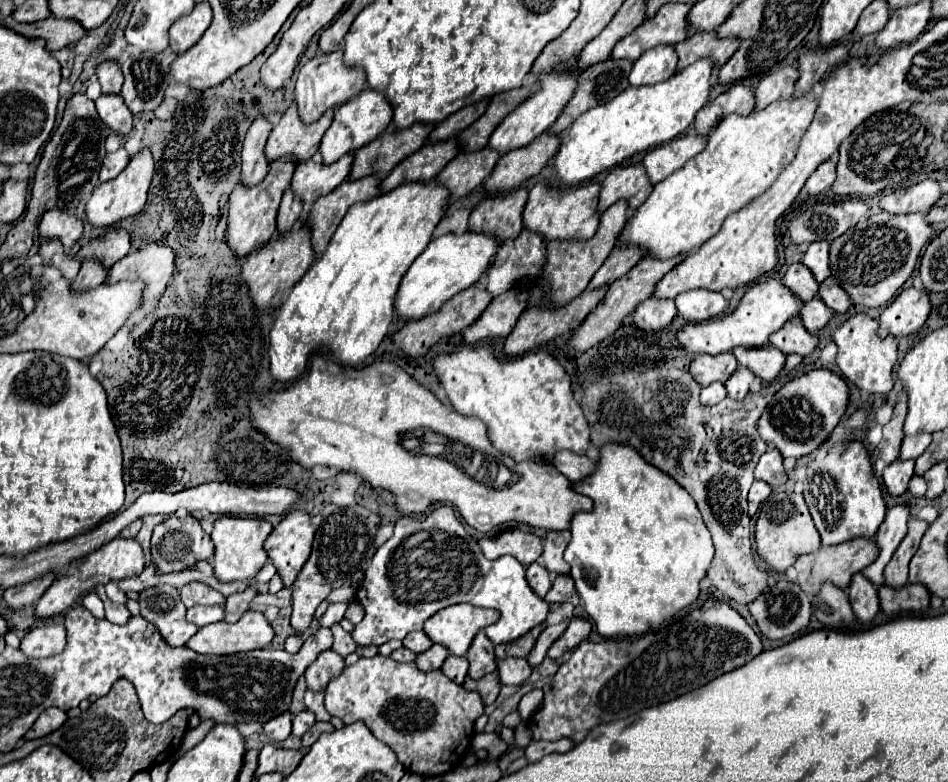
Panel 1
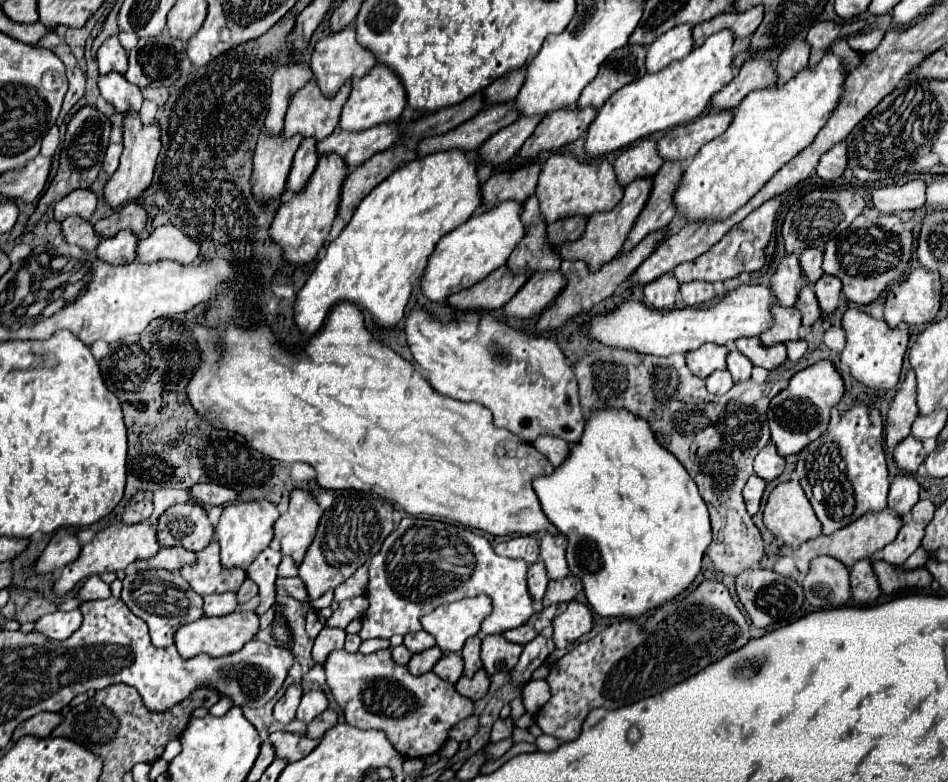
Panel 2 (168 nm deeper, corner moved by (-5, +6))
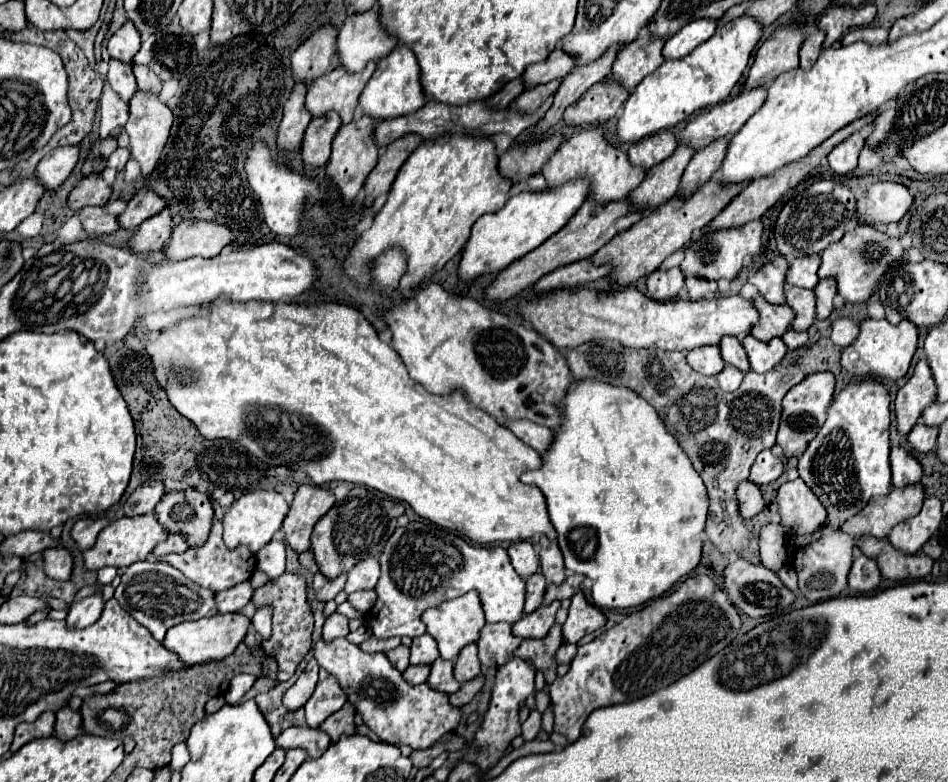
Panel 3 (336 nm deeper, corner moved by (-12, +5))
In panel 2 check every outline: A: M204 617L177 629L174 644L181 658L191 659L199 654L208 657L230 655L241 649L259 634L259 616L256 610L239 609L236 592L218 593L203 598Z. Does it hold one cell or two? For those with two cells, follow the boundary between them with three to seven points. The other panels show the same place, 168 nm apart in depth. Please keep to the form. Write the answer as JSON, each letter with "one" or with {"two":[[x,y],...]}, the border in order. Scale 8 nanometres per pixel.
{"A":{"two":[[238,609],[219,616],[204,616]]}}

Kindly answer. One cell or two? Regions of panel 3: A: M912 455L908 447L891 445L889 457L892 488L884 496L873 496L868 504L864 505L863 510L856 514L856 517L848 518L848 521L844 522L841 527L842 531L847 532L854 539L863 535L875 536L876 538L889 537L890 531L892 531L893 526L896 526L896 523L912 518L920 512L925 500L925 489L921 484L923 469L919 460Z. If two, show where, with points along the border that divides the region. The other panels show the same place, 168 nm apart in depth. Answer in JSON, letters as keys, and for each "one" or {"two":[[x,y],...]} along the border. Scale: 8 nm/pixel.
{"A":{"two":[[920,482],[902,487],[892,487]]}}

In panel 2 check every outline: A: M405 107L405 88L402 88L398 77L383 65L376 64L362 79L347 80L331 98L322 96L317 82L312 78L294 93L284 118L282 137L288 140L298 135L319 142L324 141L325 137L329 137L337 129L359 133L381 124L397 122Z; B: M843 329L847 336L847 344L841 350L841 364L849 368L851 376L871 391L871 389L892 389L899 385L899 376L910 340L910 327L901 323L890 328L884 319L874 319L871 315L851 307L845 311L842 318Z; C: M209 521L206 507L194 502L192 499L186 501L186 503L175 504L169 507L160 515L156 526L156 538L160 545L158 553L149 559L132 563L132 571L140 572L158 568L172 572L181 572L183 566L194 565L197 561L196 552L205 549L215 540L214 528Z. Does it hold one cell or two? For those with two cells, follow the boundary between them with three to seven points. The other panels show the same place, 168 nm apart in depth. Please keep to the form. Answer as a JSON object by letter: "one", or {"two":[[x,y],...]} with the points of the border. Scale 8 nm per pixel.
{"A":{"two":[[352,81],[349,94],[339,114],[337,128]]},"B":"one","C":{"two":[[160,548],[181,547],[195,552]]}}

